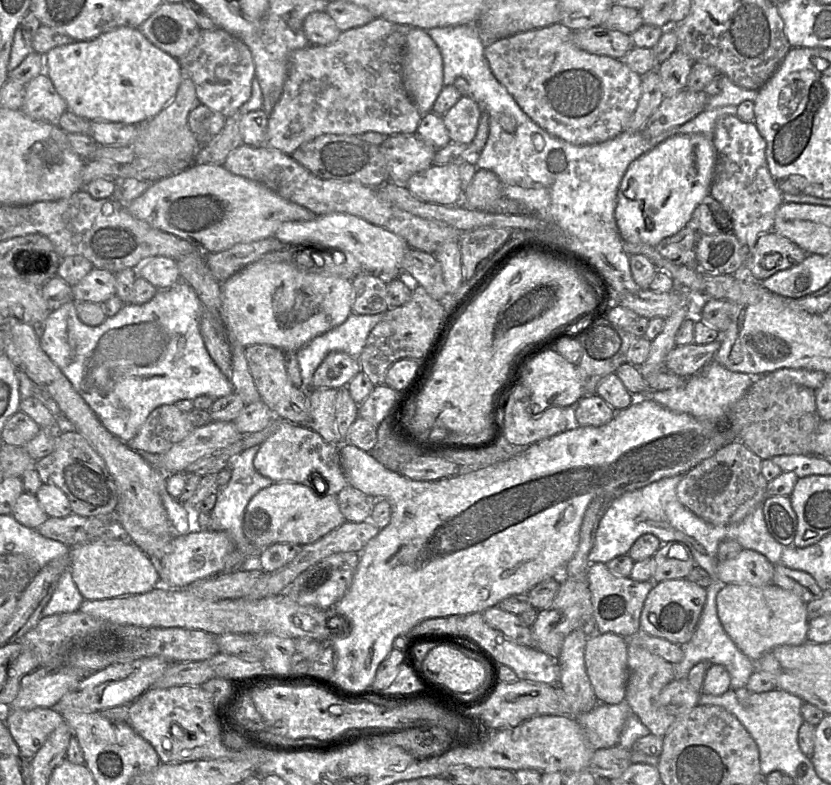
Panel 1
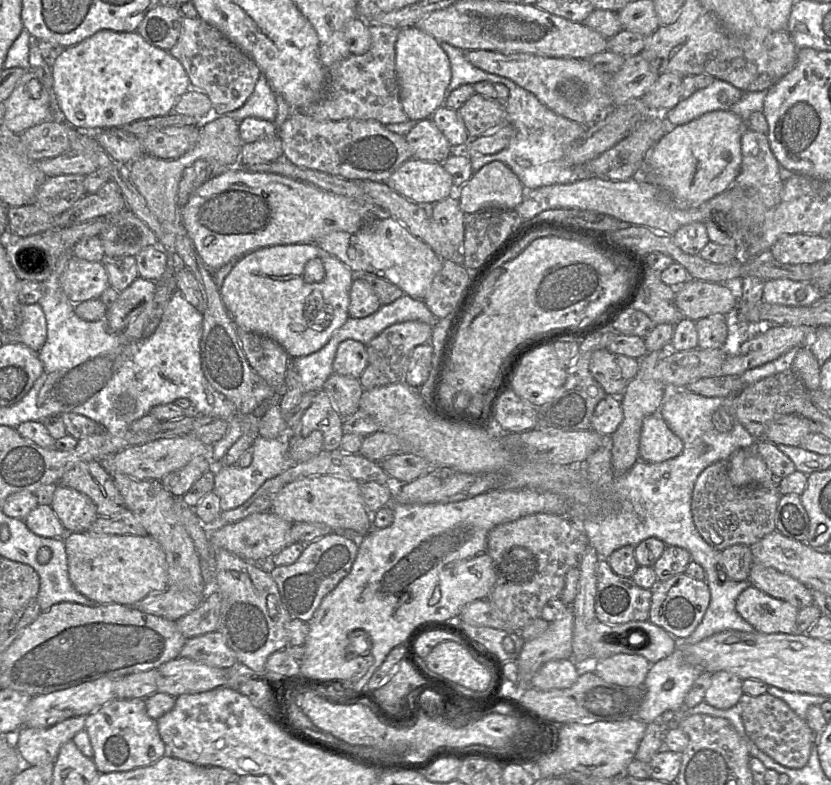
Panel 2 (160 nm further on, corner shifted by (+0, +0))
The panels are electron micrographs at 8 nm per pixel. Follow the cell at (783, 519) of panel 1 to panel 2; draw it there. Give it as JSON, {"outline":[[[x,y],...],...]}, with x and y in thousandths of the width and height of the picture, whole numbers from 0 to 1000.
{"outline":[[[947,629],[939,633],[933,664],[933,676],[948,685],[970,690],[975,662],[961,631]]]}

